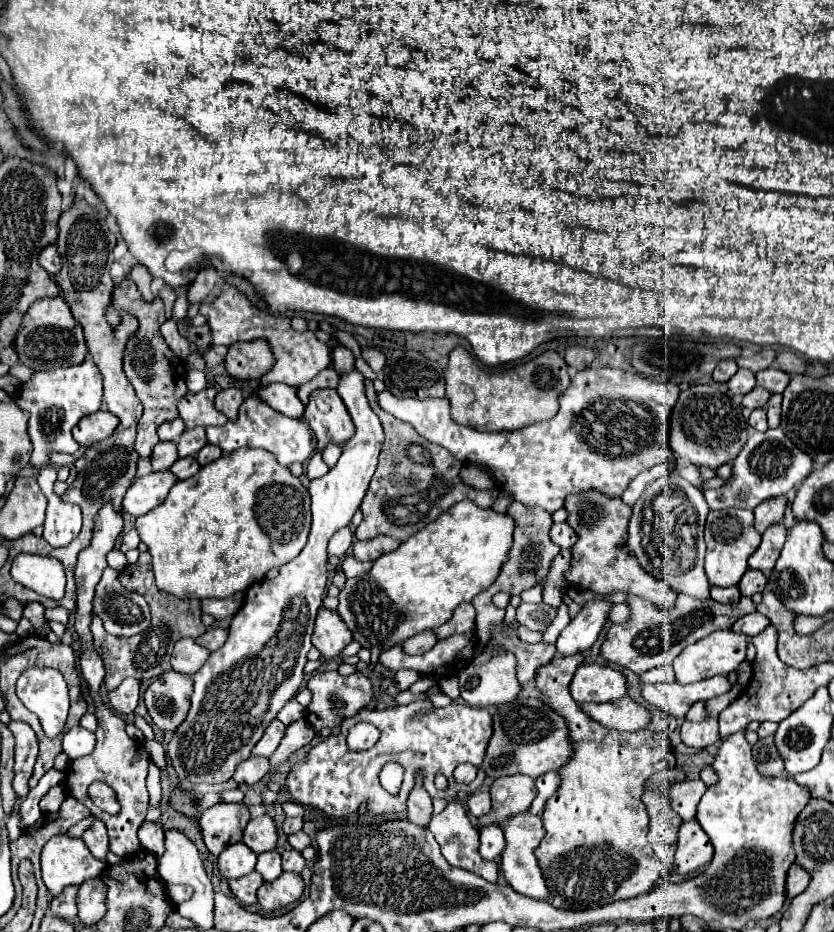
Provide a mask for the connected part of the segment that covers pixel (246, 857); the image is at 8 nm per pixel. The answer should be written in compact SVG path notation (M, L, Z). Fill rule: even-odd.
M235 843L217 857L219 873L227 879L239 879L251 873L255 869L255 863L257 863L257 853L245 847L245 843Z

